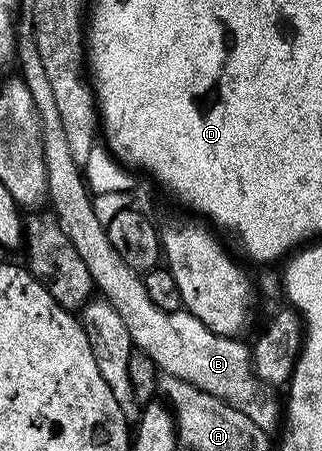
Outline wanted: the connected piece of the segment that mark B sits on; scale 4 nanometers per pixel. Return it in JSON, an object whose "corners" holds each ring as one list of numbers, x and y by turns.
{"corners":[[29,21,19,22,16,27,16,63,22,66,20,78,28,85,28,93,32,93,32,101,36,101,36,109,42,122,49,206,54,206,54,217,72,241,76,253,80,253,84,265,88,265,88,273,94,278,97,290,110,300,116,313,124,317,124,325,128,325,130,340,135,348,139,352,142,350,163,371,163,376,196,385,196,389,212,393,212,397,244,413,244,417,248,417,248,421,252,421,252,425,256,425,261,431,277,432,284,411,280,406,280,399,270,392,273,390,254,374,251,348,247,344,245,347,241,338,218,336,185,309,156,309,156,305,148,301,148,289,144,289,142,275,129,267,120,257,120,253,116,253,116,249,112,249,104,219,98,216,98,211,94,208,95,200,86,186,83,172,79,164,72,161,68,141,64,138,64,125,60,125,60,113,57,112,56,101,52,98,52,85,48,82,44,65,40,63,40,53,36,49,34,25]]}

